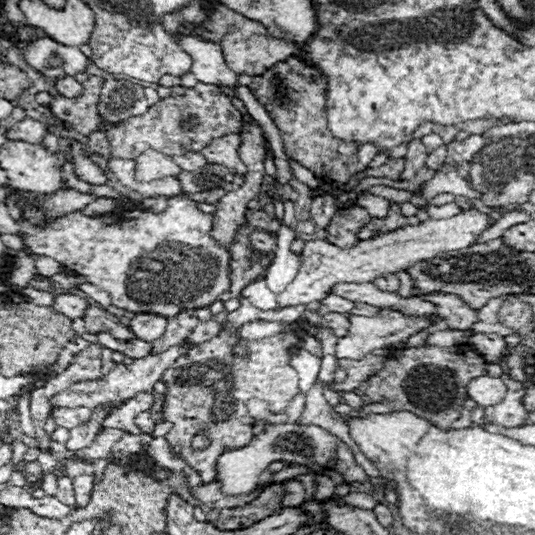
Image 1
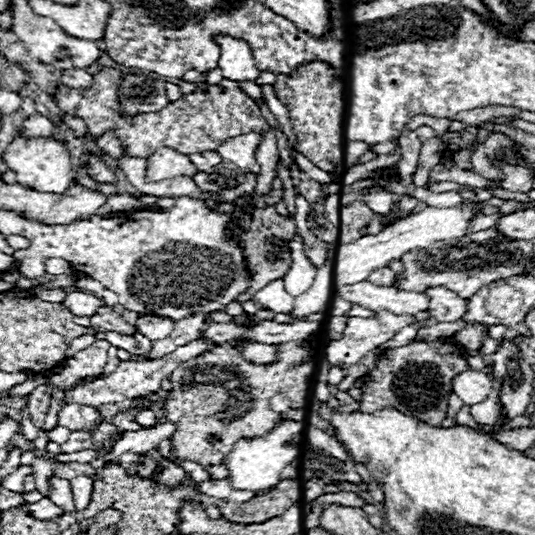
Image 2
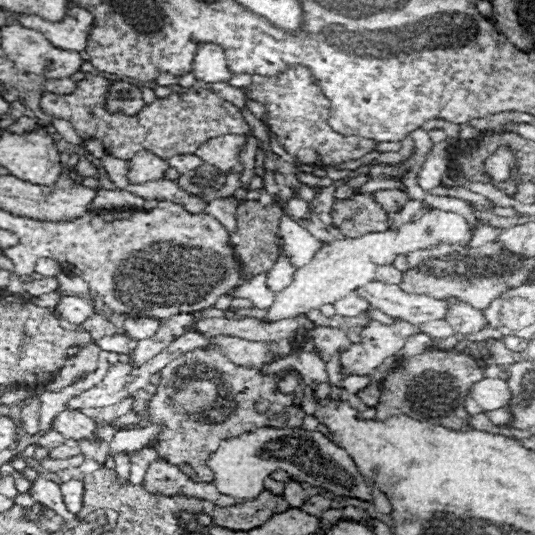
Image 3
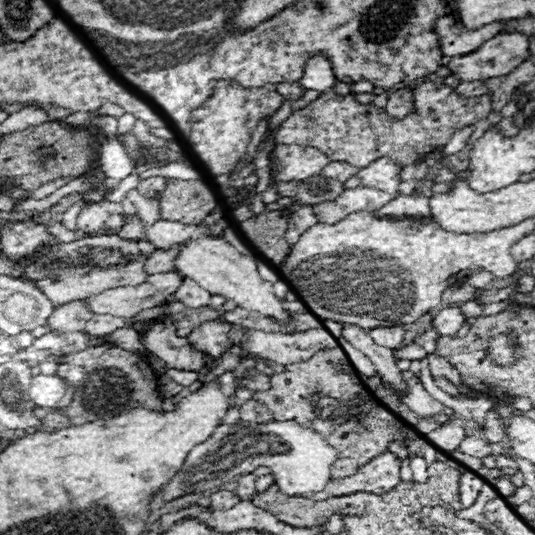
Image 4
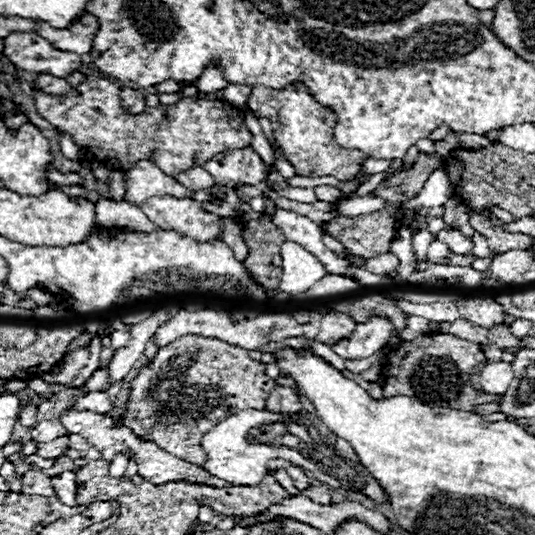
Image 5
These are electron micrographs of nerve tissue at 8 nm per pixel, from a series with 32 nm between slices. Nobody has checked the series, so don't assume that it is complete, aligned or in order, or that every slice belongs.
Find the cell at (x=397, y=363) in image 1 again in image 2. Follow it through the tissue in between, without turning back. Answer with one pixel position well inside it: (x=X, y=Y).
(x=415, y=380)

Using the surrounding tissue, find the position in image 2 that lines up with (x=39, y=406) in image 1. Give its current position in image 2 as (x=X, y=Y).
(x=40, y=404)

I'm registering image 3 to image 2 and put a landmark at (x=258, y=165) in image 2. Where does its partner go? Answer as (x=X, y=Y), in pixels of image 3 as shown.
(x=238, y=164)

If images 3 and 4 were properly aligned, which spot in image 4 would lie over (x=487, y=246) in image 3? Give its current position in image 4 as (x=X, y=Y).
(x=53, y=240)

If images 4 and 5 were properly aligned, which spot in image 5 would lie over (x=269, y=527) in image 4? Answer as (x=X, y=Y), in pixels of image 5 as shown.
(x=274, y=519)

